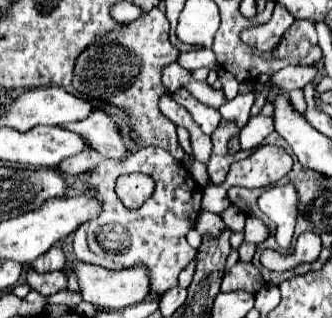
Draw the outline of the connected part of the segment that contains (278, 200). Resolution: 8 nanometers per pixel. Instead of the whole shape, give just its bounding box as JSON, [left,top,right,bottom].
[258,185,296,249]

